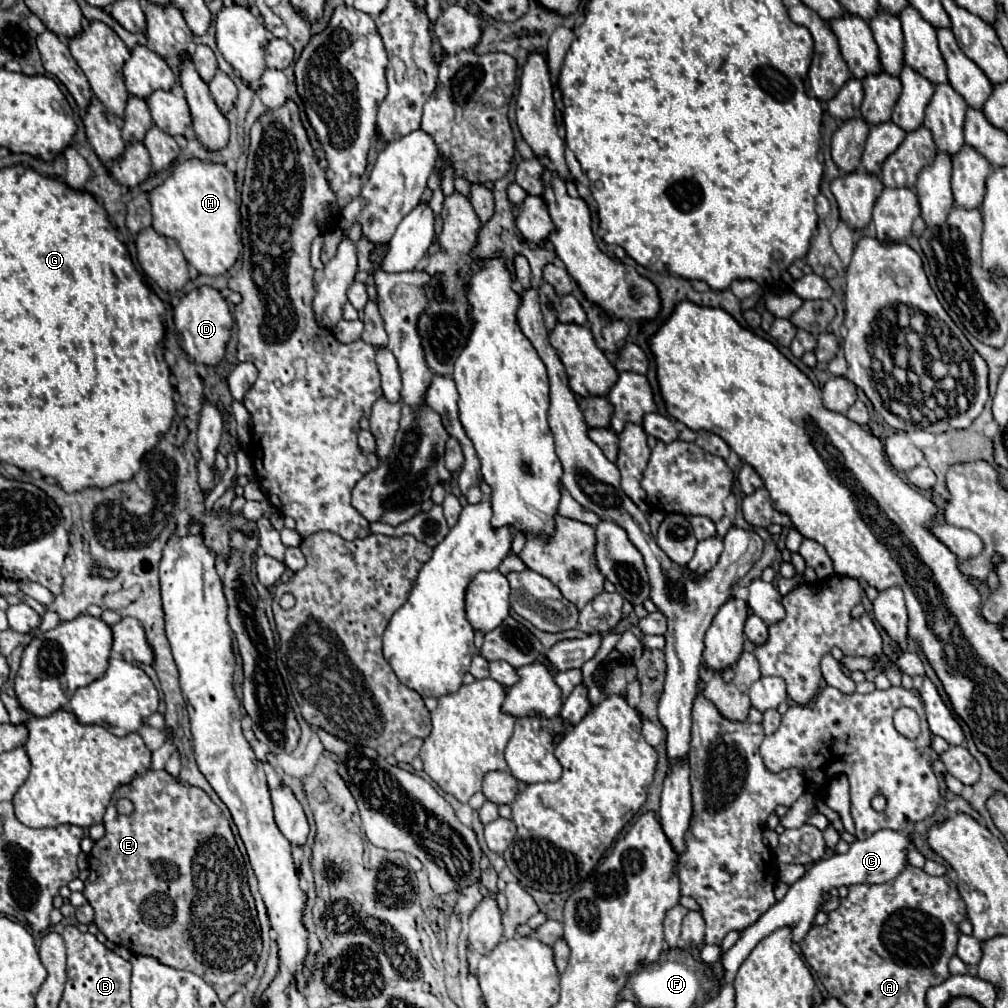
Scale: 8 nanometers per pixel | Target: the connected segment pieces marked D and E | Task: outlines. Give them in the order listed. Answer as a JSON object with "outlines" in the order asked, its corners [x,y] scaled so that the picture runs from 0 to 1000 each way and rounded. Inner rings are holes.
{"outlines":[[[[198,284],[194,288],[188,288],[183,292],[173,306],[173,321],[177,327],[177,335],[181,345],[187,349],[190,359],[200,359],[204,363],[212,363],[220,357],[224,339],[228,335],[230,325],[230,313],[226,300],[220,296],[220,292],[210,284]]],[[[147,764],[143,770],[133,772],[129,778],[119,780],[111,794],[109,800],[105,802],[103,808],[103,819],[105,819],[105,827],[101,833],[93,835],[93,841],[89,845],[87,851],[87,861],[89,861],[89,869],[83,875],[83,889],[89,895],[89,899],[93,901],[93,917],[97,919],[97,923],[113,937],[127,940],[131,946],[147,946],[151,950],[155,950],[157,954],[163,954],[165,958],[171,958],[175,962],[187,962],[192,964],[196,968],[200,968],[200,972],[204,972],[216,986],[216,990],[220,994],[224,994],[234,982],[238,982],[254,964],[254,954],[256,948],[260,944],[260,933],[258,933],[258,915],[254,909],[254,901],[252,901],[252,891],[246,883],[246,875],[244,875],[244,859],[240,853],[240,847],[232,835],[228,817],[224,813],[224,810],[220,808],[220,804],[206,792],[206,788],[198,782],[192,780],[181,780],[177,774],[173,774],[165,764]],[[119,792],[127,792],[133,798],[133,806],[129,810],[119,810],[115,804],[115,796]]]]}

